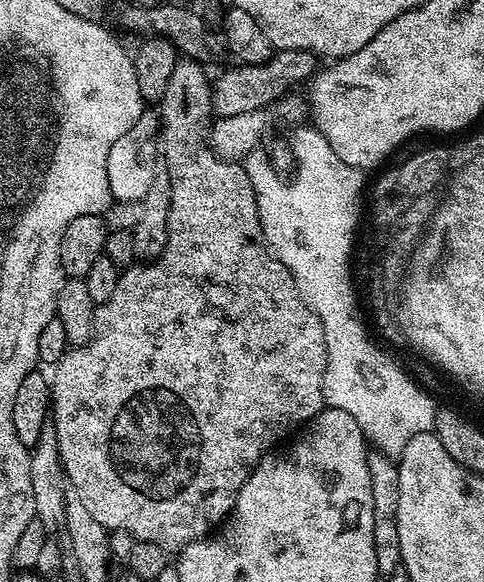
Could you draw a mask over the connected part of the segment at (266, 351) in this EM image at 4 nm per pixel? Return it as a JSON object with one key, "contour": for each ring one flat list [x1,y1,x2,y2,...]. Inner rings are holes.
{"contour":[[179,59,172,70,172,78,168,78,168,86,165,87,164,98,160,102,160,156,168,166,172,186,172,202,168,210,168,242,164,250,155,260,135,263,135,268,130,268,127,272,125,269,119,275,112,298,95,307,92,338,84,346,67,350,58,364,53,365,50,380,52,423,56,430,62,468,73,495,75,492,82,503,81,511,92,514,92,518,96,518,102,528,131,532,134,540,154,542,167,550,180,550,185,544,199,540,201,536,209,536,215,531,234,509,240,486,244,486,263,456,309,424,326,404,324,326,320,326,320,318,316,318,314,311,304,302,290,271,279,262,262,239,256,194,245,167,233,160,221,160,210,146,214,107,210,93,212,80,209,75,206,77,206,72,207,69,195,60]]}

